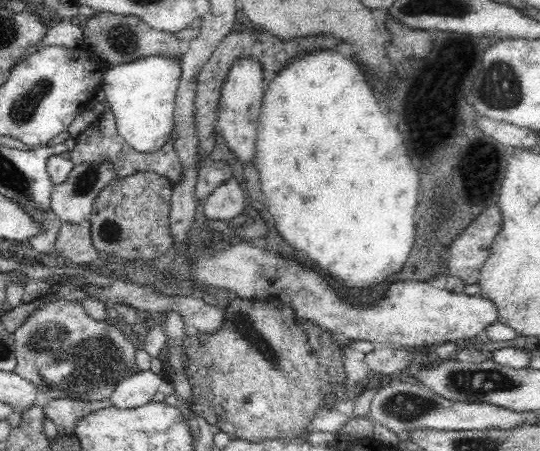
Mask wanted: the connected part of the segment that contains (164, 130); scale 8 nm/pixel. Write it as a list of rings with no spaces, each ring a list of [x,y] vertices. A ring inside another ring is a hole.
[[[148,55],[144,59],[136,59],[132,63],[122,63],[108,67],[101,77],[102,85],[100,95],[108,101],[109,108],[115,115],[118,133],[138,153],[158,151],[170,135],[175,131],[175,99],[181,78],[181,62],[177,57],[168,55]]]

